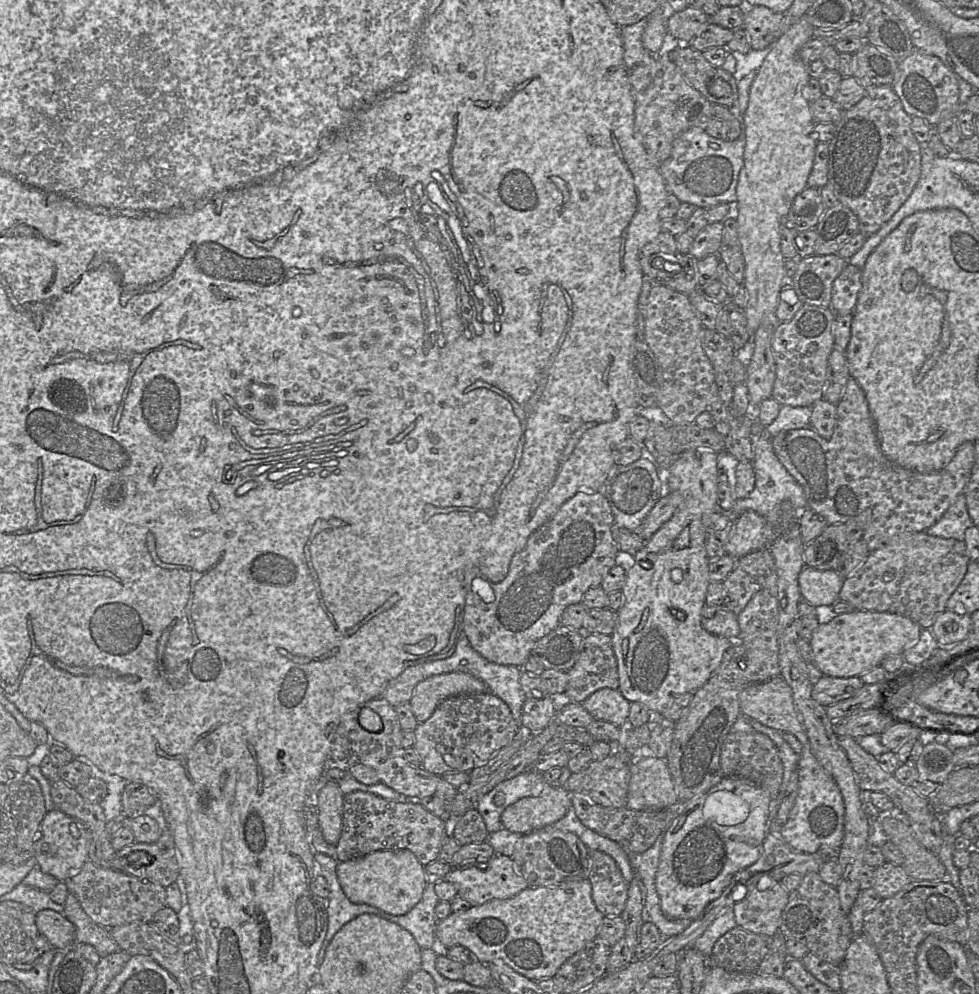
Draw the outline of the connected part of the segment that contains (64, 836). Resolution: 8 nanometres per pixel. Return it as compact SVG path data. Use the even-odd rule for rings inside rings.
M54 809L44 816L35 839L35 854L41 871L65 882L88 860L89 833L83 824L62 811Z

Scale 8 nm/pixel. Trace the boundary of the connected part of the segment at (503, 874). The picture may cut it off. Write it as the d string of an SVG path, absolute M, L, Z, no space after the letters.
M495 854L486 869L478 866L452 868L444 880L453 883L458 888L458 894L472 905L508 899L529 887L514 860L502 854Z

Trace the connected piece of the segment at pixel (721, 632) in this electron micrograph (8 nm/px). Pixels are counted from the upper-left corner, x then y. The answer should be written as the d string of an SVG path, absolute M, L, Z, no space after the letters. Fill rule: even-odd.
M725 605L705 606L701 613L701 624L709 633L736 641L741 631L738 615Z

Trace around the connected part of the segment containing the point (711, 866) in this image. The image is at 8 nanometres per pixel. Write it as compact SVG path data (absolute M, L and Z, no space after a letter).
M724 776L707 792L685 802L683 813L670 823L663 834L657 868L657 891L662 912L668 918L695 920L700 917L708 904L720 897L737 872L759 859L768 834L771 800L769 794L753 782Z

